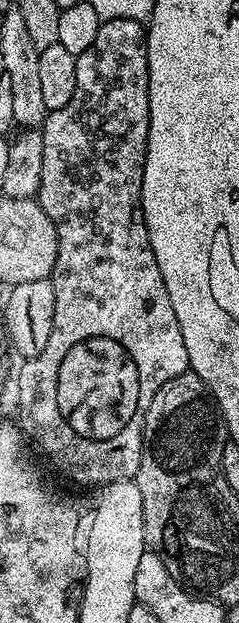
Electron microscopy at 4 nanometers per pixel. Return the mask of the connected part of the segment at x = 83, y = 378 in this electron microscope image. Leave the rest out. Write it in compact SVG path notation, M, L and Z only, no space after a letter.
M108 19L99 25L92 45L80 53L75 61L75 88L72 99L63 108L49 112L40 128L44 141L44 166L40 172L39 205L48 213L48 221L56 225L58 248L56 265L49 281L52 293L56 293L56 309L52 317L52 334L48 345L36 357L25 360L18 371L18 420L17 426L31 444L35 443L50 458L50 463L66 479L79 483L79 488L93 489L103 483L130 481L137 476L142 456L142 426L152 397L172 377L180 377L190 365L188 349L184 349L184 337L180 333L180 321L172 313L172 301L168 301L168 289L164 289L164 277L160 277L160 265L152 245L148 241L148 229L142 216L142 178L150 128L148 105L148 53L146 52L146 27L137 19Z

